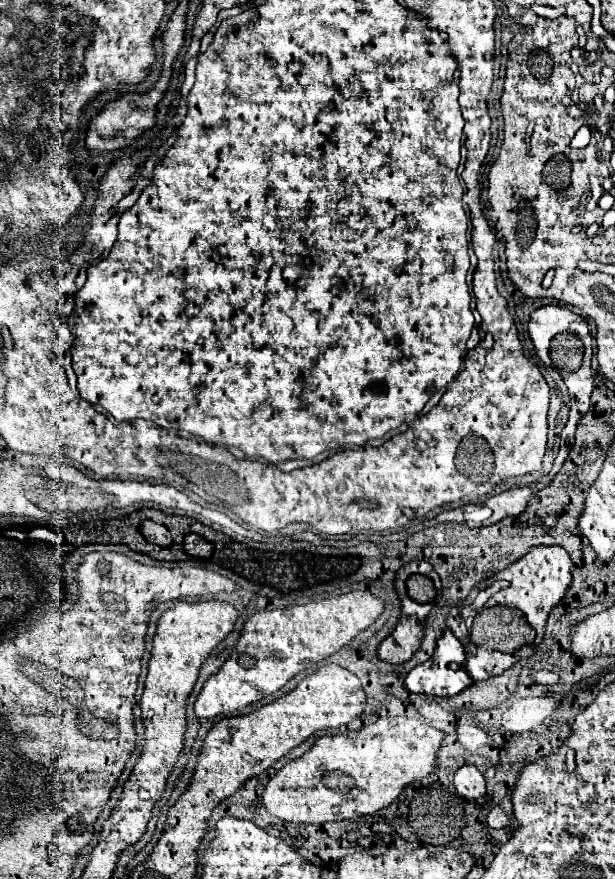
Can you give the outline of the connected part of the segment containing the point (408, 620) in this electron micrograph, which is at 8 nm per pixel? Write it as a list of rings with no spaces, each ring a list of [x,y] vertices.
[[[400,595],[400,601],[402,601],[402,613],[398,625],[378,647],[378,657],[386,663],[408,661],[420,647],[420,639],[424,637],[424,625],[420,617],[428,613],[428,609],[424,609],[424,605],[420,603],[414,603],[406,595]]]

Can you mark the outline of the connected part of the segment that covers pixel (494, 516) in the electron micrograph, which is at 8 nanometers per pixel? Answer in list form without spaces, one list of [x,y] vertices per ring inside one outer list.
[[[532,483],[532,485],[524,485],[524,487],[510,487],[510,489],[504,489],[502,493],[494,495],[494,497],[490,497],[485,502],[490,507],[488,526],[502,521],[504,517],[520,515],[524,511],[530,495],[536,493],[536,489],[538,489],[538,485]]]

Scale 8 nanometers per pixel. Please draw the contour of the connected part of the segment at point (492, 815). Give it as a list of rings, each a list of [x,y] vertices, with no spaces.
[[[498,806],[492,808],[487,815],[486,822],[488,826],[493,829],[506,829],[510,828],[513,824],[511,817],[506,815]]]

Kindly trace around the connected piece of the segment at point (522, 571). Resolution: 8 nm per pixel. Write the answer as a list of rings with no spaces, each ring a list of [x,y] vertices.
[[[544,545],[544,547],[532,547],[524,557],[508,565],[504,571],[500,571],[498,579],[510,579],[510,586],[501,590],[505,598],[506,606],[512,609],[520,609],[524,617],[528,617],[528,623],[532,629],[544,629],[546,617],[550,609],[564,597],[568,585],[570,585],[570,555],[560,545]]]

